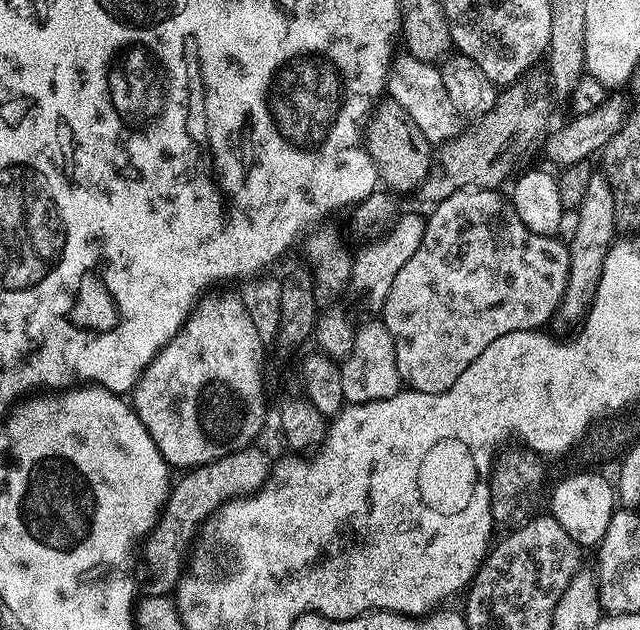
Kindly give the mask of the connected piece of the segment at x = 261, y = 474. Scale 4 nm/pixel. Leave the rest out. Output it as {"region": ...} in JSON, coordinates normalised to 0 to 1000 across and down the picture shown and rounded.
{"region":[[[403,710],[375,713],[372,719],[355,722],[348,729],[336,729],[309,744],[298,744],[281,752],[283,757],[269,765],[264,790],[258,806],[252,810],[236,844],[225,854],[219,867],[220,884],[227,889],[227,903],[233,908],[233,929],[238,946],[255,948],[269,943],[277,933],[277,922],[286,908],[286,892],[292,873],[306,854],[308,843],[317,829],[331,817],[352,795],[364,789],[378,789],[408,775],[408,768],[420,759],[423,725]]]}

